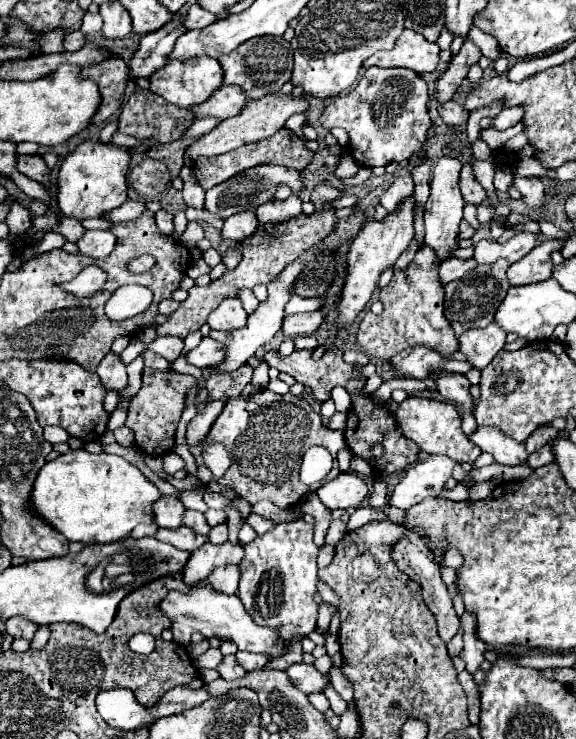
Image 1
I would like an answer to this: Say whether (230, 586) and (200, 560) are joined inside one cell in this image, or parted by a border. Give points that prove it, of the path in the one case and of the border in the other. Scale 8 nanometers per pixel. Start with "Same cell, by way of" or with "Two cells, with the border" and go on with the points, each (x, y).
Two cells, with the border (205, 581), (220, 566), (225, 566), (226, 564), (240, 565)

